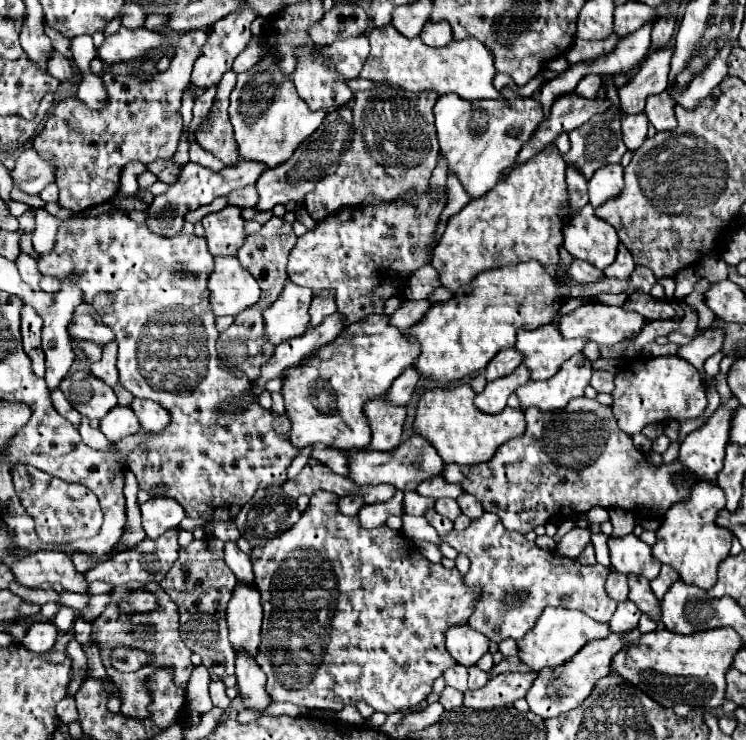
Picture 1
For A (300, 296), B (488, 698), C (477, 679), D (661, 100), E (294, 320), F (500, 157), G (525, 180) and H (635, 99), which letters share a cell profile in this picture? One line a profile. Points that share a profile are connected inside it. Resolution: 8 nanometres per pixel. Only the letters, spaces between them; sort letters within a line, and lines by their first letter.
A E
B
C
D
F
G
H

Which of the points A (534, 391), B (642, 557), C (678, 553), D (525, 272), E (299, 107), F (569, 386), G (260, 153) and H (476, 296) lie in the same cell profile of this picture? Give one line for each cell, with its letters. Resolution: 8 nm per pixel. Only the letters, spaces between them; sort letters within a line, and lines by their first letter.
A F
B
C
D H
E G

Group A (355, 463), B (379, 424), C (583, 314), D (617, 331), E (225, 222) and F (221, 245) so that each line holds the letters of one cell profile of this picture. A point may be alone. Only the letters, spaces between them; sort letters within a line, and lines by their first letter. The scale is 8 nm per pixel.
A
B
C D
E F

